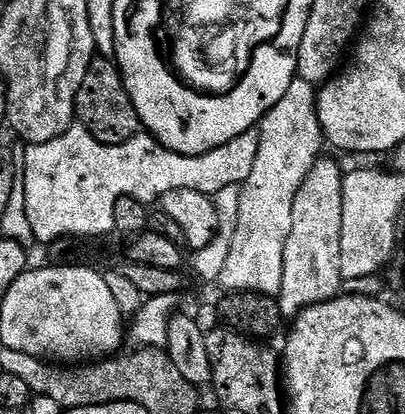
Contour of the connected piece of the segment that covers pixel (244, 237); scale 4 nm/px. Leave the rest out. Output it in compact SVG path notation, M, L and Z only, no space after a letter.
M299 76L292 81L290 88L286 88L286 96L282 96L282 100L278 100L278 104L274 104L274 108L270 108L270 112L266 112L266 116L260 119L258 129L260 139L258 140L258 156L254 160L254 168L250 171L250 176L240 186L242 192L242 200L238 204L238 232L234 232L234 244L230 244L230 257L226 259L225 266L222 267L222 276L219 285L225 286L223 289L228 292L237 290L249 290L255 294L279 295L282 288L282 268L284 267L284 257L286 256L286 239L290 237L290 224L294 224L294 196L298 196L298 188L302 188L302 180L306 180L306 176L310 172L310 168L314 166L317 158L321 157L322 151L325 149L326 139L324 130L320 126L318 120L318 108L316 107L317 87L313 83L302 80Z

